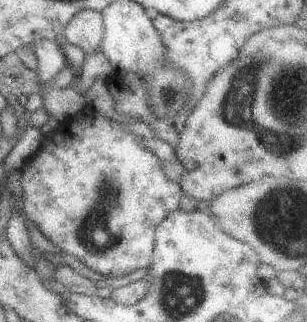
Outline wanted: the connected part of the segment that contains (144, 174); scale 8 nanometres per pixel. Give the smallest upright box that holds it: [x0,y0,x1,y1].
[18,78,182,277]

